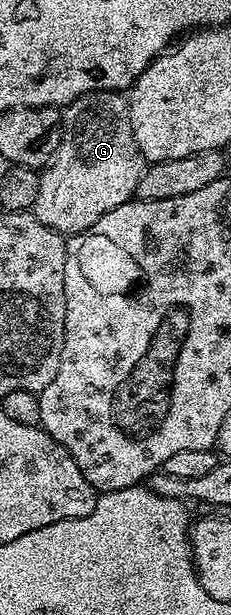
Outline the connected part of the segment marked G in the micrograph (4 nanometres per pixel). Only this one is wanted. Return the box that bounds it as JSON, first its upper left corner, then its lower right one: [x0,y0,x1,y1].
[32,92,148,238]

